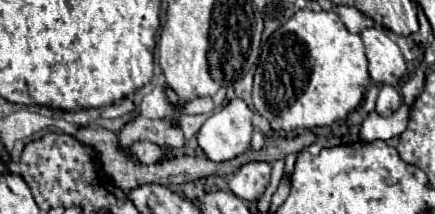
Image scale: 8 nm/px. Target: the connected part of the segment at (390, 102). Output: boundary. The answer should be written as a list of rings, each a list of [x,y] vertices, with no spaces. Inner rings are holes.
[[[382,86],[380,96],[378,96],[378,100],[376,100],[376,112],[378,112],[380,116],[390,116],[400,104],[402,104],[402,98],[400,98],[400,94],[396,92],[396,88],[392,88],[392,86]]]

